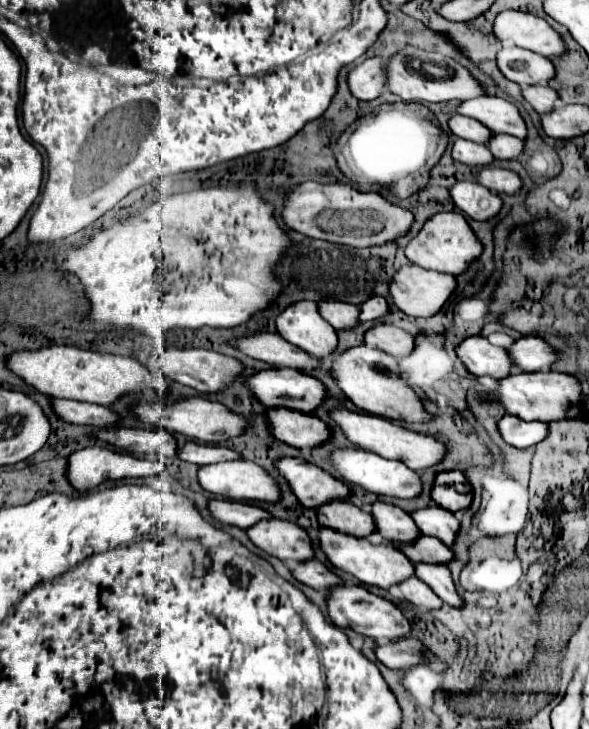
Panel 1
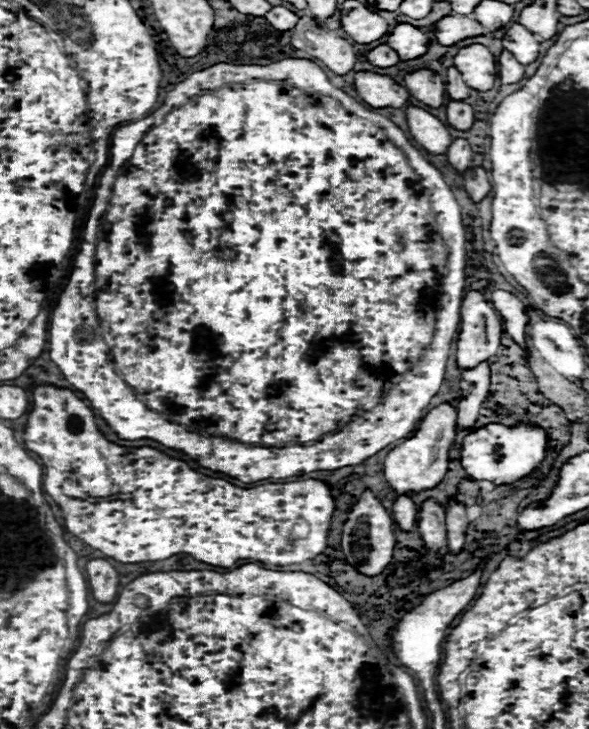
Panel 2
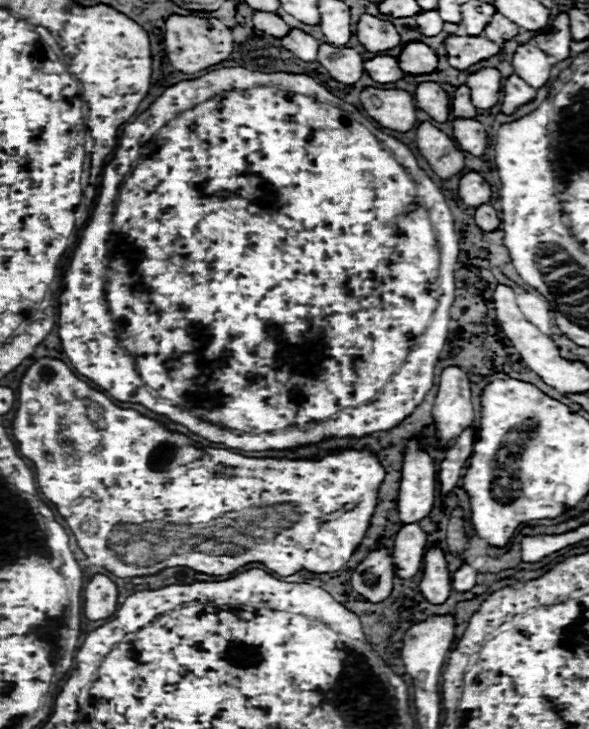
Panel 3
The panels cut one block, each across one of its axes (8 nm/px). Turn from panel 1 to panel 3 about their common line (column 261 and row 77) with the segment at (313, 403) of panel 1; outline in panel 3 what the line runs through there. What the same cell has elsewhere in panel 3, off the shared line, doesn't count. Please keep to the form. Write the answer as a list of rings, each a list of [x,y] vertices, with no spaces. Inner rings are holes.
[[[376,56],[372,60],[366,60],[364,70],[370,74],[372,80],[376,80],[380,84],[396,82],[404,76],[404,72],[398,66],[398,60],[394,56]]]

